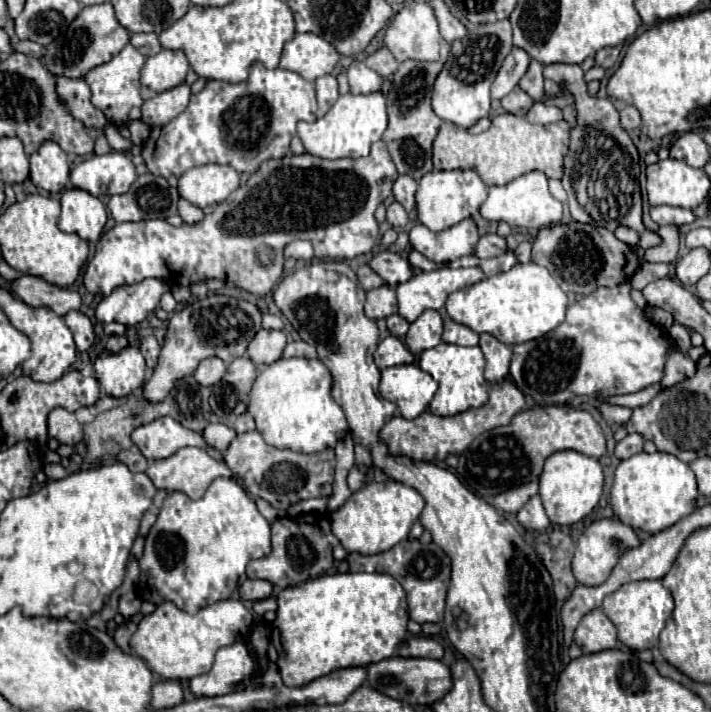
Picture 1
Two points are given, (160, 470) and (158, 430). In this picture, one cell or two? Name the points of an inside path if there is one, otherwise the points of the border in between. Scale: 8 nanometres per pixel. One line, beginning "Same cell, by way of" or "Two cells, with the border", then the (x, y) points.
Two cells, with the border (150, 462), (171, 457), (179, 449), (188, 446), (200, 447), (208, 452), (213, 459), (224, 462)

